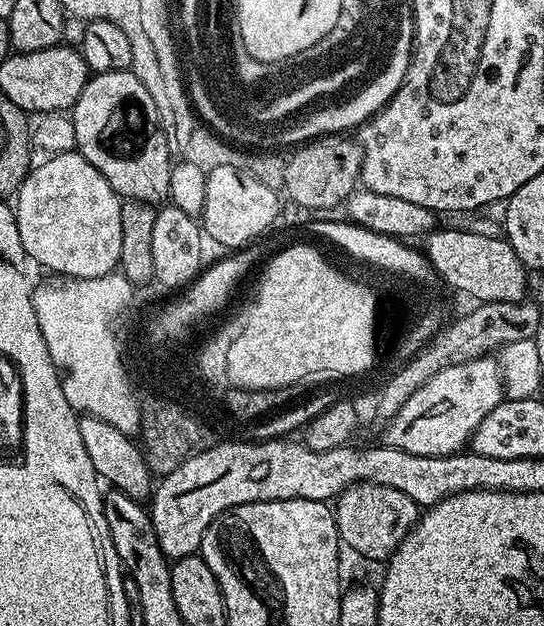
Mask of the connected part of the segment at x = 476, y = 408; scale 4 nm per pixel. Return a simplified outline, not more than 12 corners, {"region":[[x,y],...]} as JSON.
{"region":[[496,356],[449,366],[384,426],[384,444],[446,457],[505,397]]}

